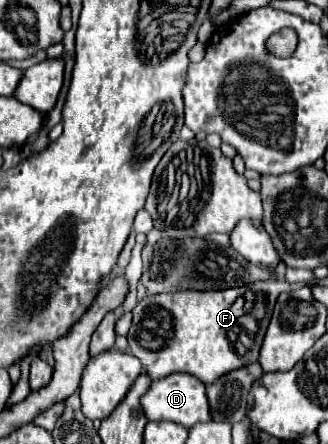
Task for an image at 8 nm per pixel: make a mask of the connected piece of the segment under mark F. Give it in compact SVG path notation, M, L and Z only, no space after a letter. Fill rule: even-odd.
M257 281L251 285L241 285L223 291L179 291L179 293L159 293L147 295L133 309L135 319L129 329L129 351L139 357L143 369L149 377L163 379L171 373L189 373L201 379L205 385L223 377L223 373L231 373L231 369L239 369L243 365L255 363L259 359L259 349L263 345L263 337L267 325L271 321L273 305L281 291L293 289L287 281Z

